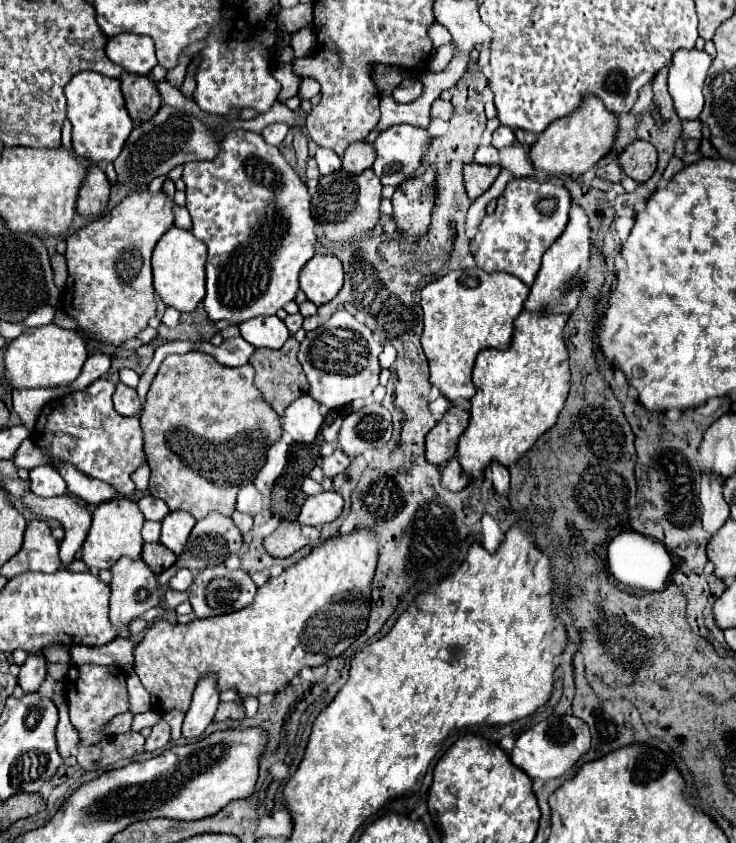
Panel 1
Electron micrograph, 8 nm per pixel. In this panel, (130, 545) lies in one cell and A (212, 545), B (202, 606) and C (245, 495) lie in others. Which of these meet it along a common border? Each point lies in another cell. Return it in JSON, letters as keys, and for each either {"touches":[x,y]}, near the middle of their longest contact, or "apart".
{"A":"apart","B":"apart","C":"apart"}

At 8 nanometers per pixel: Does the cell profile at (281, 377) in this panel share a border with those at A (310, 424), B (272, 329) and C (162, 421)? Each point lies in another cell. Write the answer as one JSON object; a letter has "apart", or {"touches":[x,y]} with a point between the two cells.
{"A":{"touches":[292,401]},"B":{"touches":[273,348]},"C":{"touches":[261,392]}}

